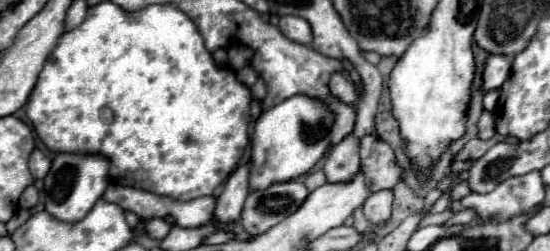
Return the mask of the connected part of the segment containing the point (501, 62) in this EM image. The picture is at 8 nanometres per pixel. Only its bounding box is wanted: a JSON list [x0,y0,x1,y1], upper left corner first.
[484,55,512,91]

